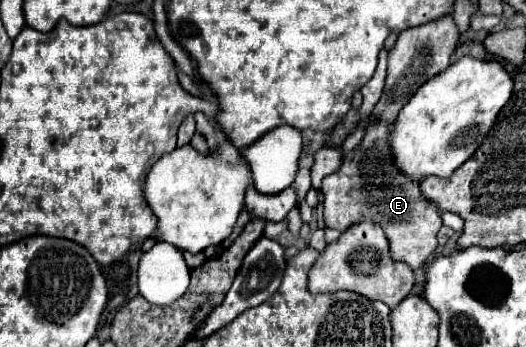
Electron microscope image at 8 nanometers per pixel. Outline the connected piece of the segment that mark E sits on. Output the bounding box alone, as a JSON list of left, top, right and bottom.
[322,18,458,270]

